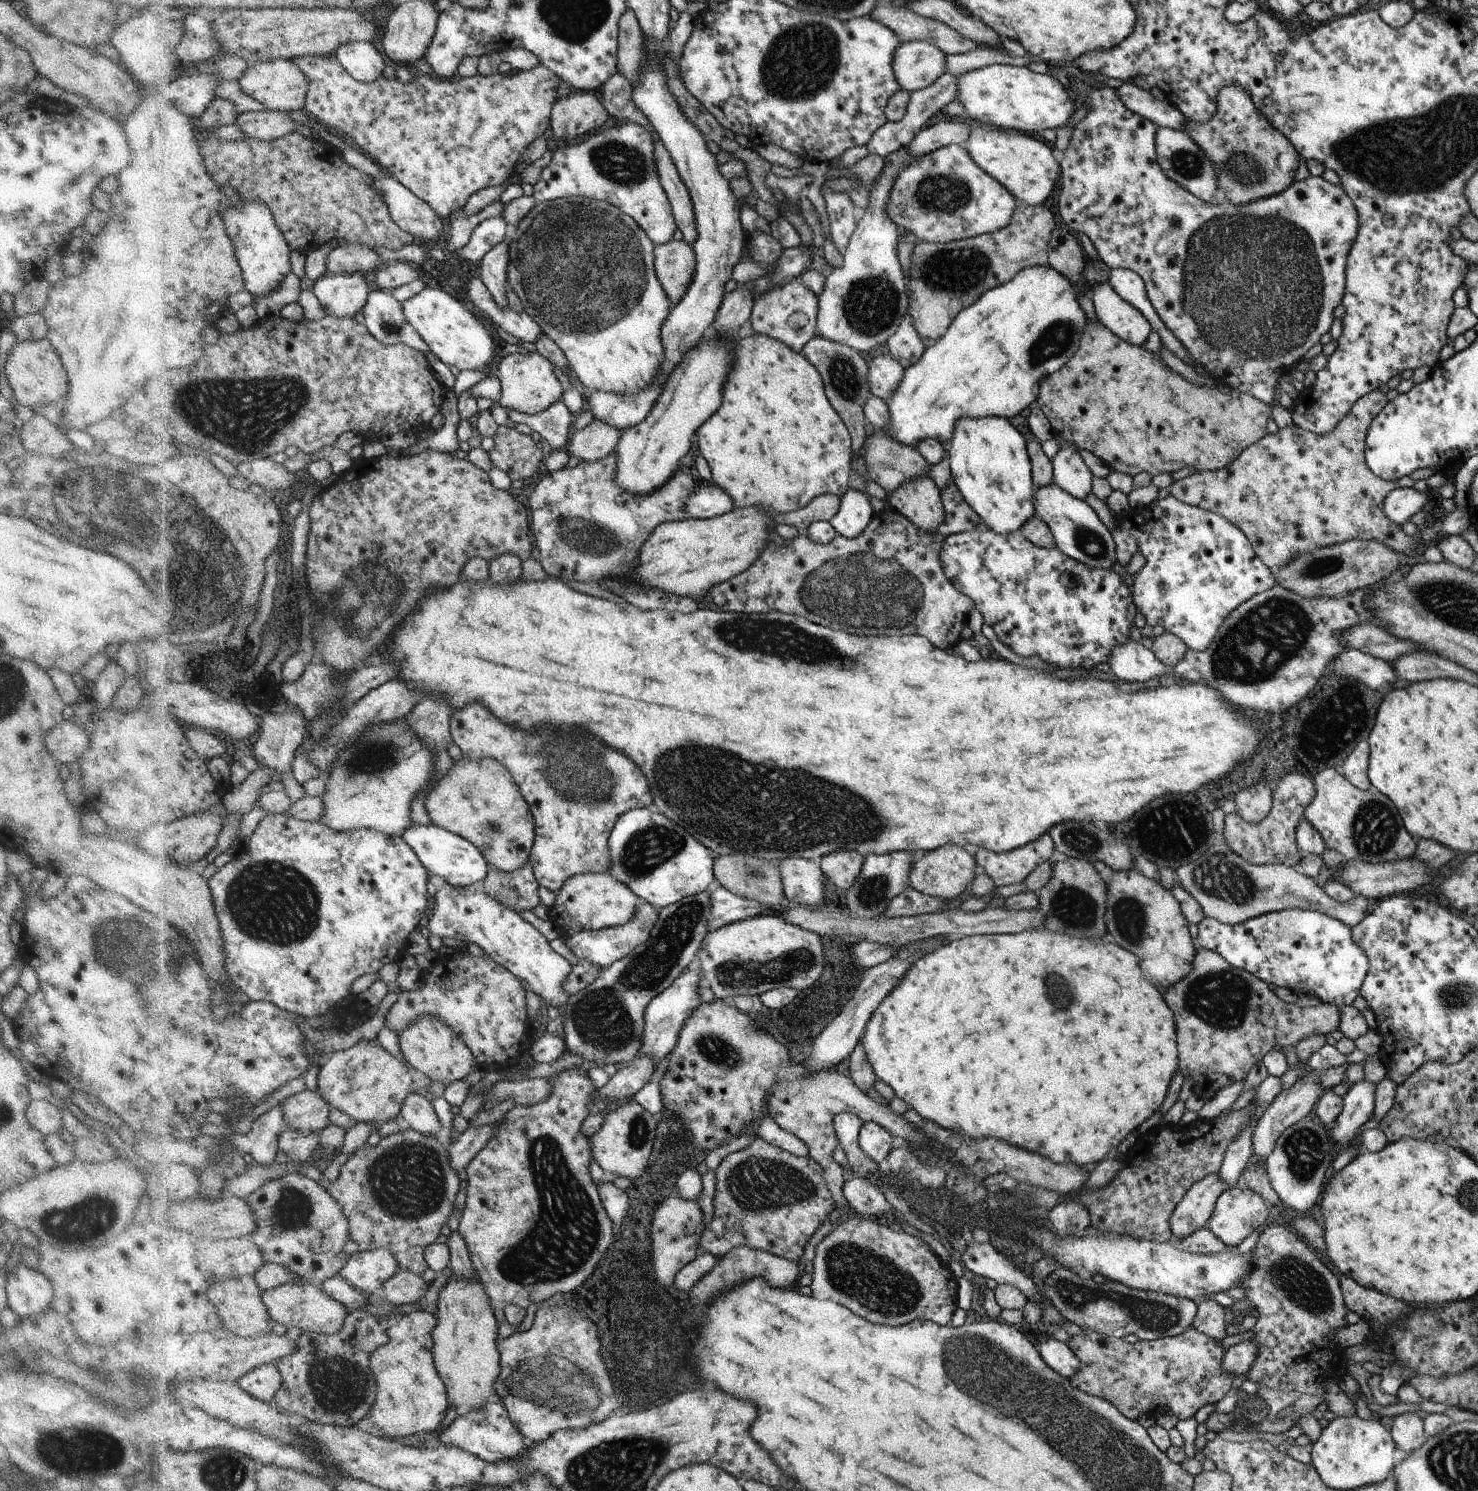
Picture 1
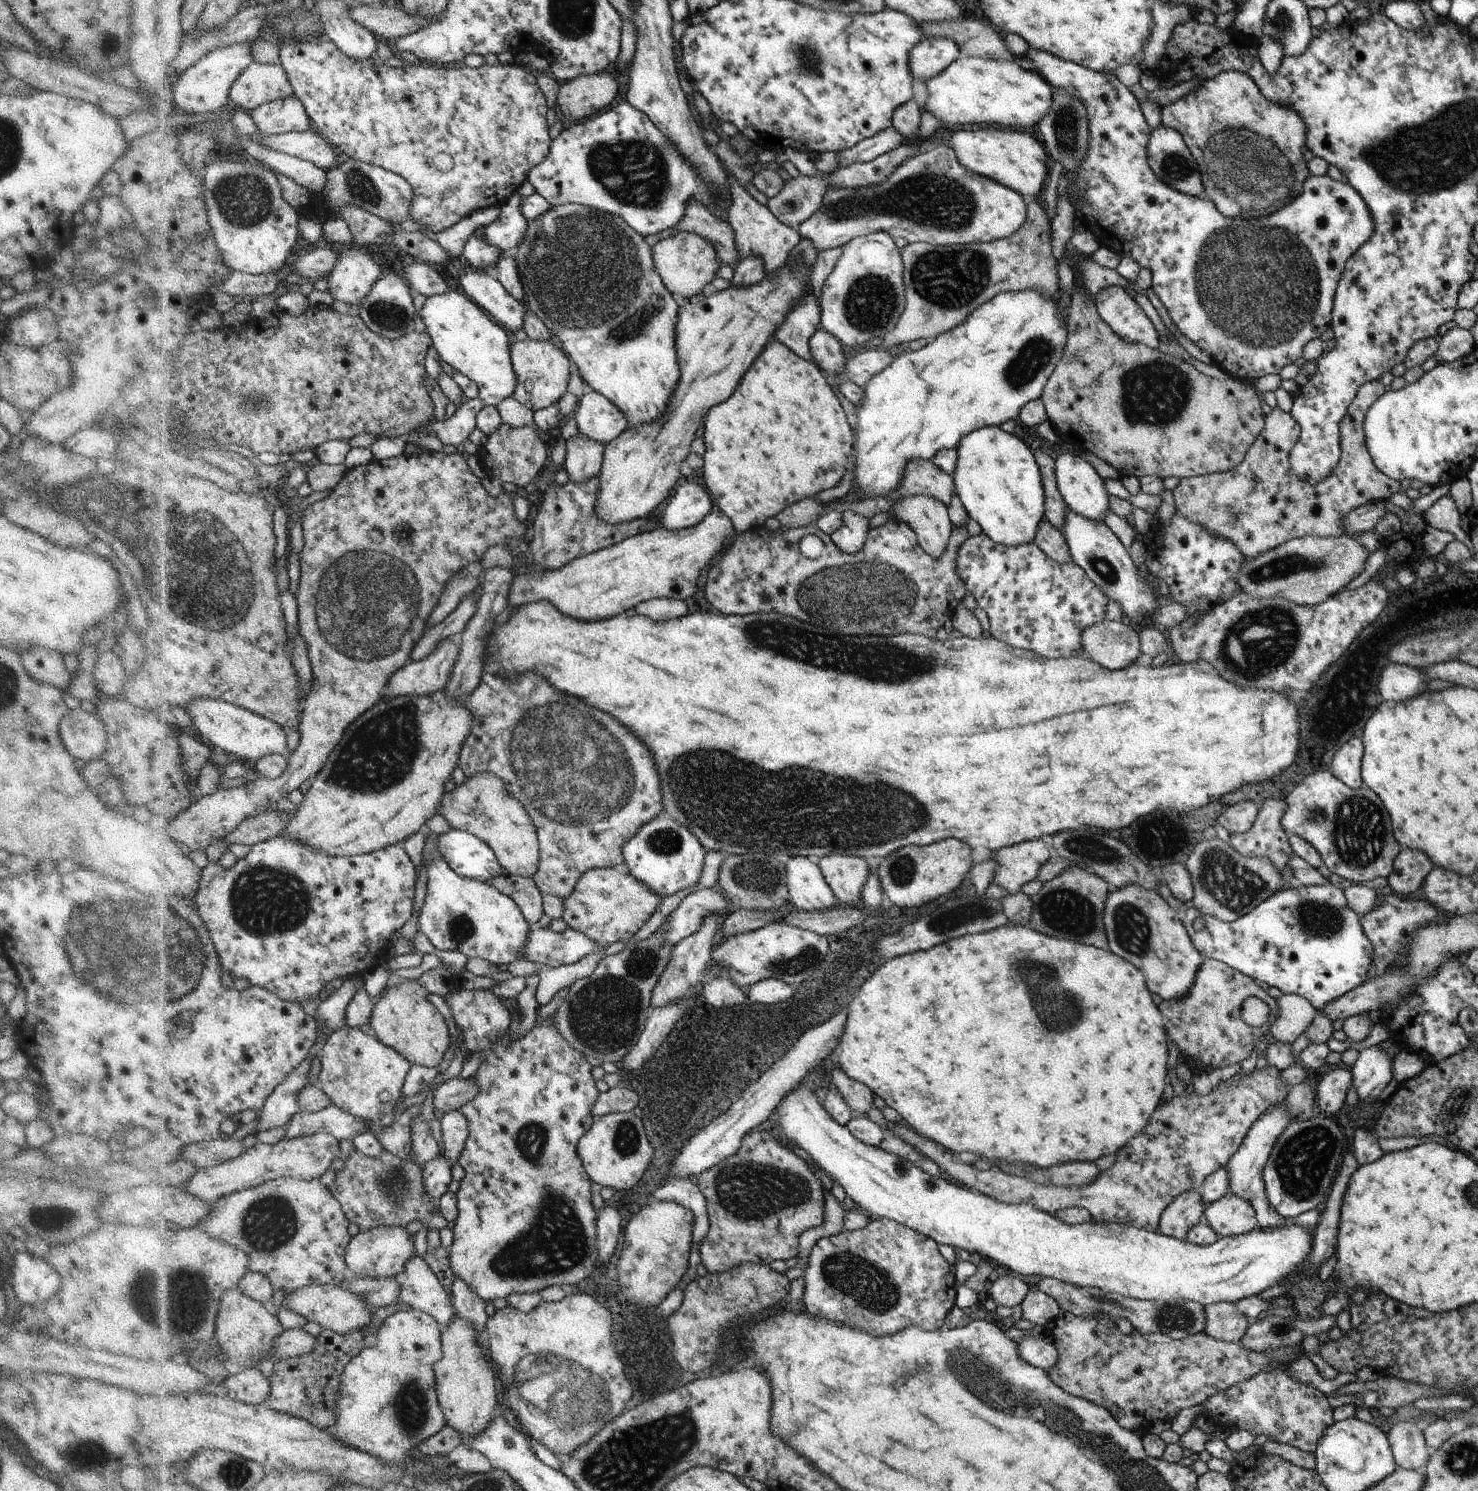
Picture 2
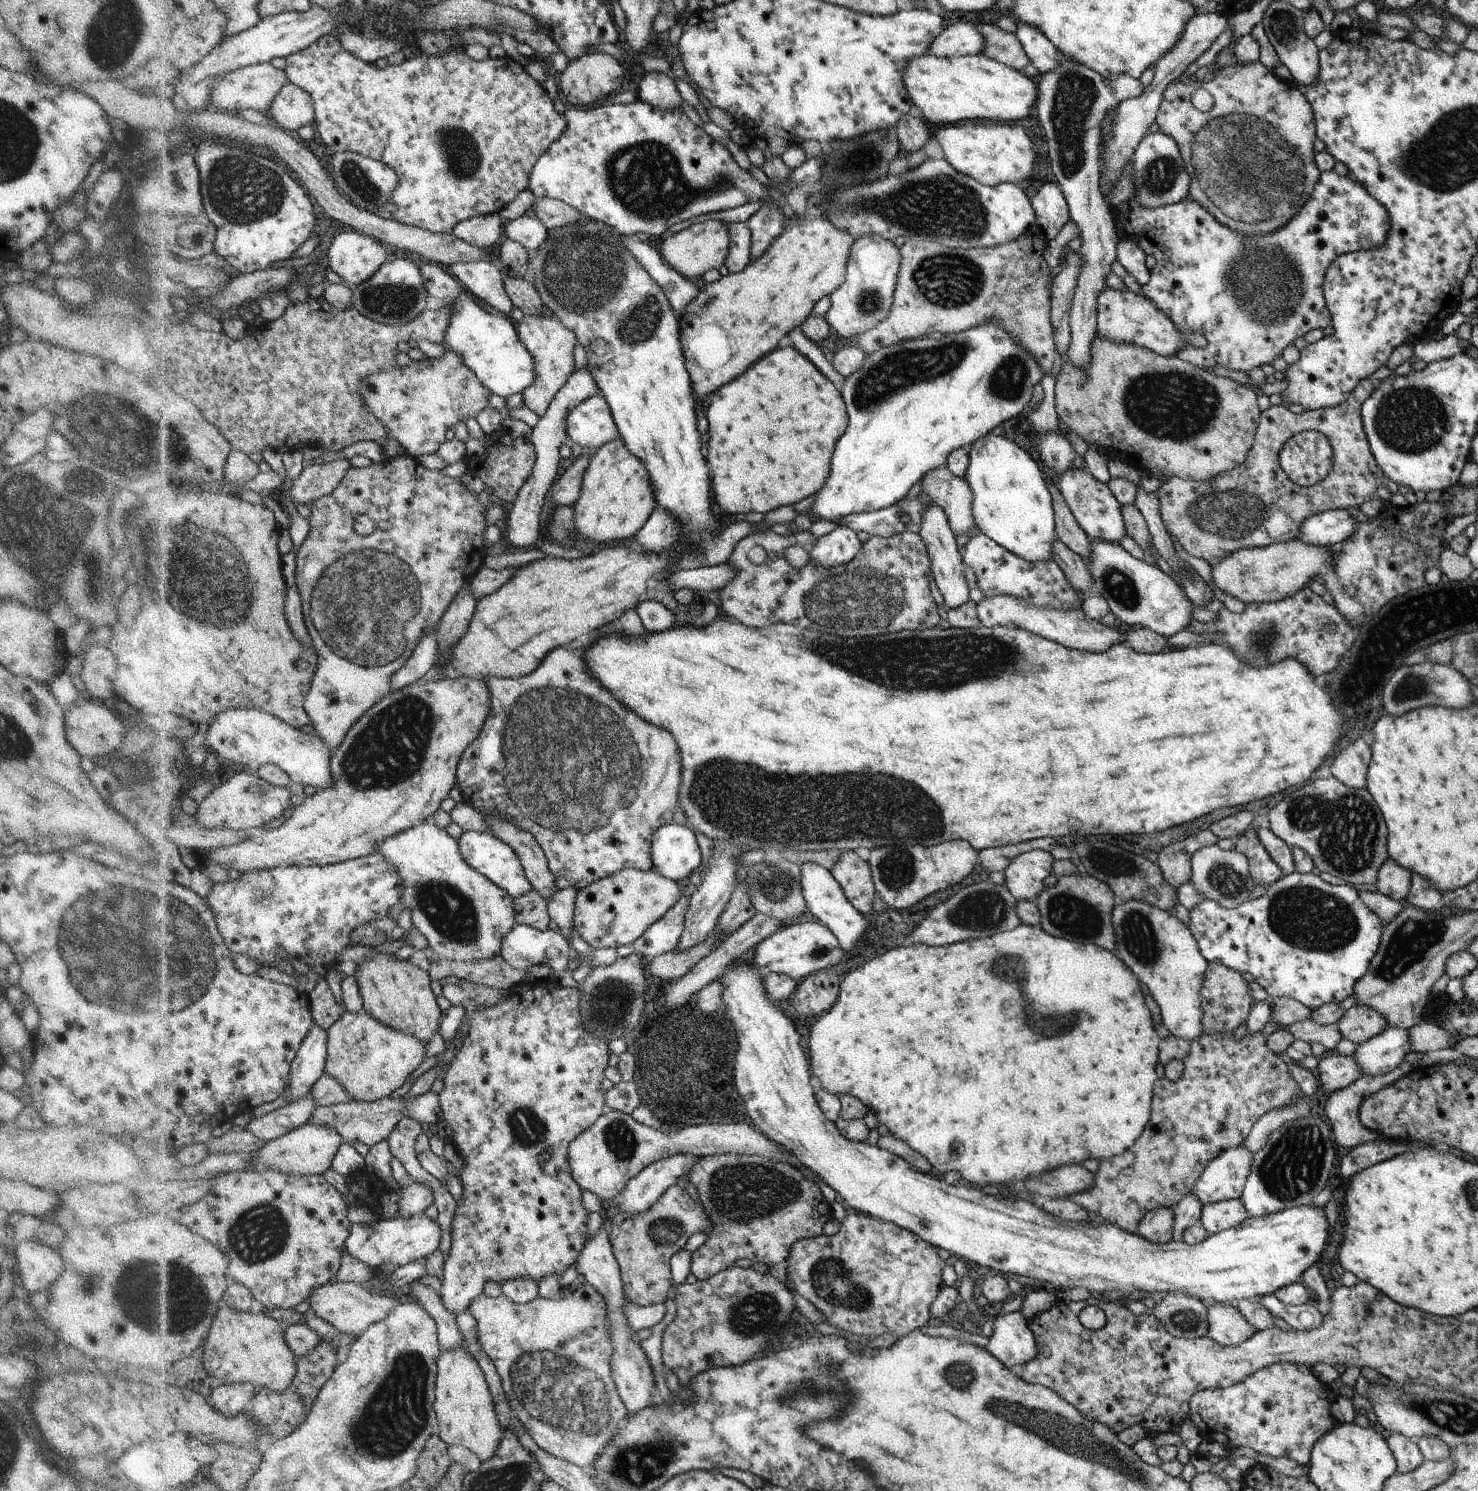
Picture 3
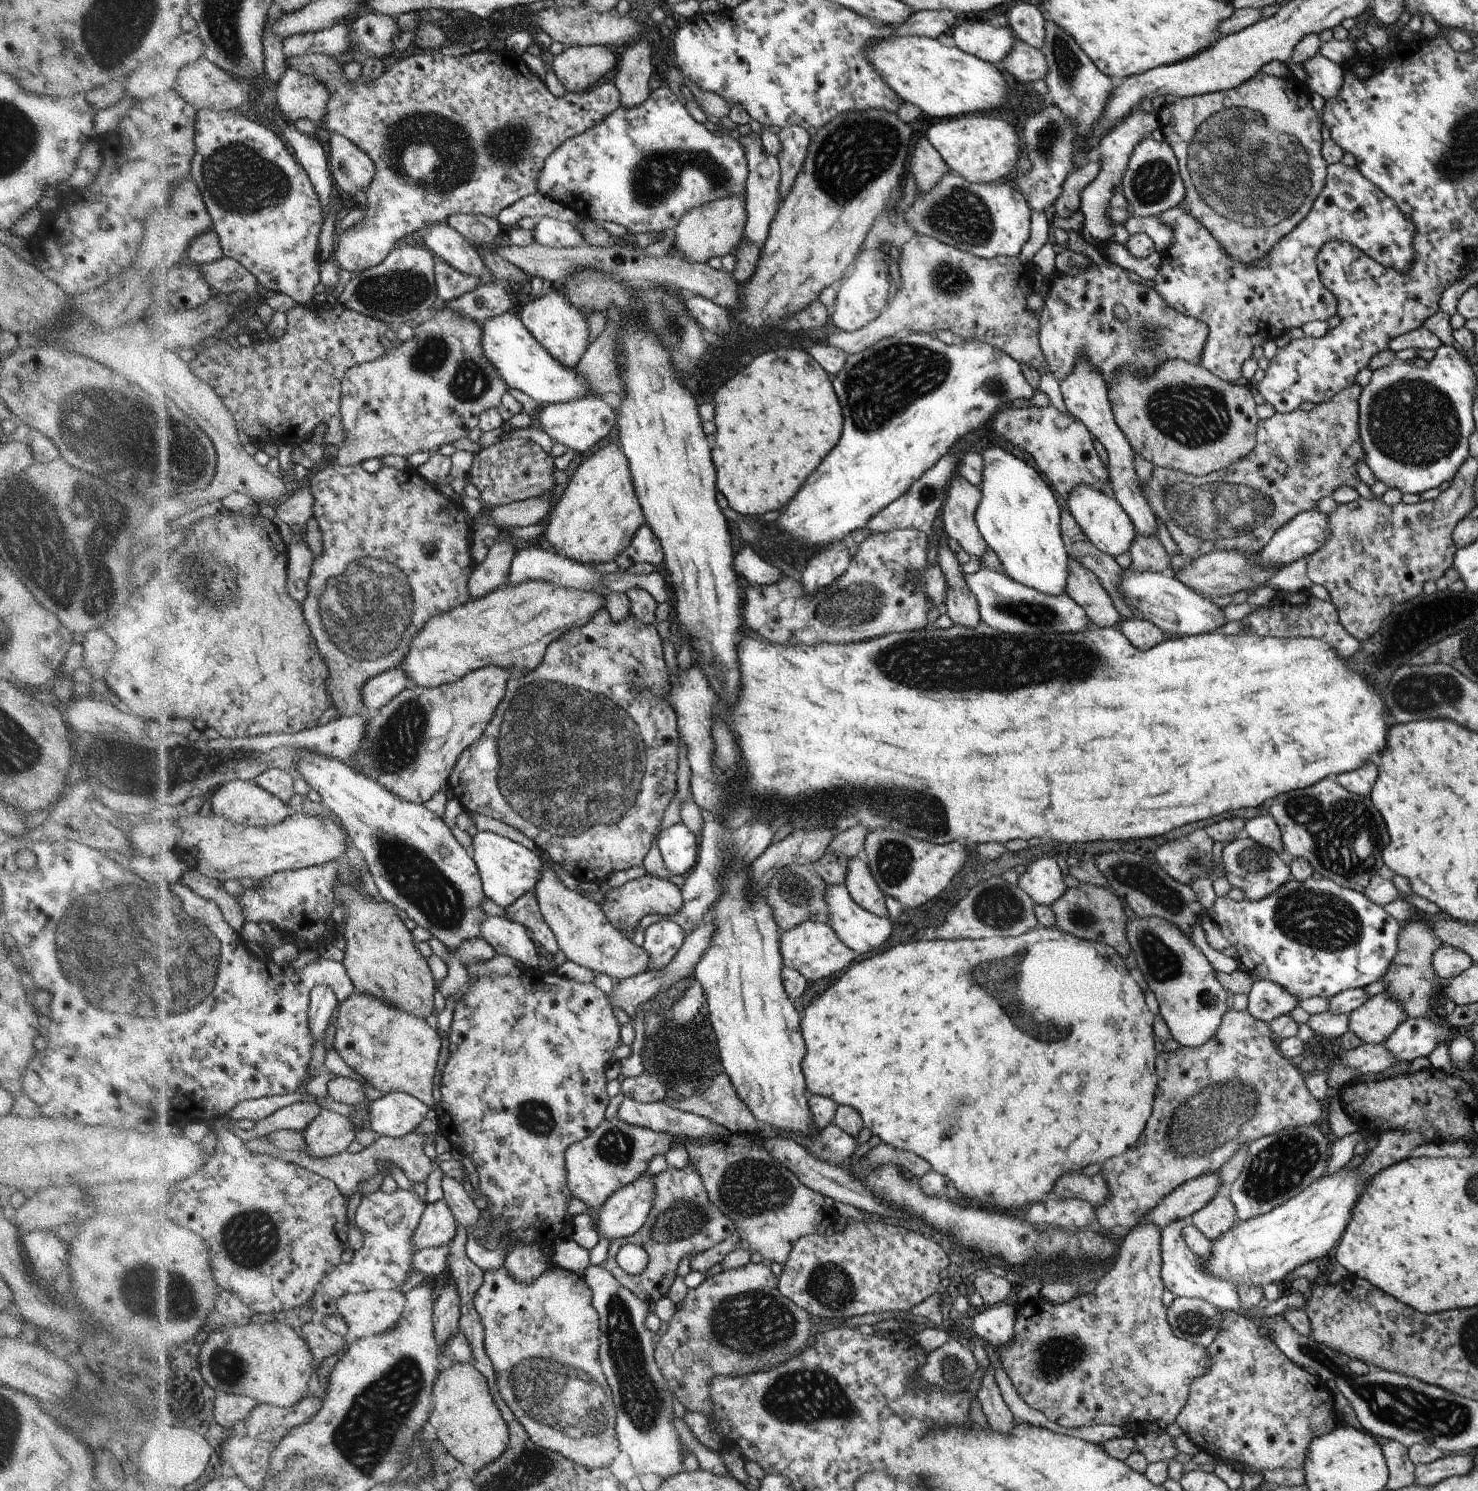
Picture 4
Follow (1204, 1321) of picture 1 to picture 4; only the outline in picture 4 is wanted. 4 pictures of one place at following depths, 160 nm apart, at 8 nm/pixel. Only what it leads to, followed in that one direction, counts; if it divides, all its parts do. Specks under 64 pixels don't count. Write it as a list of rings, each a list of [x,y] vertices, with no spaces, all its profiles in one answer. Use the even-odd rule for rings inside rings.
[[[1221,1311],[1220,1324],[1217,1338],[1207,1350],[1211,1356],[1211,1368],[1206,1375],[1194,1380],[1189,1402],[1177,1416],[1178,1426],[1200,1450],[1224,1464],[1231,1464],[1241,1473],[1245,1471],[1244,1464],[1250,1464],[1262,1474],[1265,1470],[1277,1468],[1302,1469],[1310,1442],[1336,1429],[1334,1400],[1327,1383],[1294,1364],[1276,1343],[1261,1335],[1255,1322],[1236,1311]]]

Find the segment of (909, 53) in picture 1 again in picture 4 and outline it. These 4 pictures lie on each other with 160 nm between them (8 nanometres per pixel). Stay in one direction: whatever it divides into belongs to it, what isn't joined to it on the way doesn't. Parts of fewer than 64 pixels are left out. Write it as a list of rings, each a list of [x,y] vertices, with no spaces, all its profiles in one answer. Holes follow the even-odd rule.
[[[964,21],[954,26],[950,34],[962,52],[995,64],[1000,64],[1017,41],[1009,26],[995,28],[986,21]]]

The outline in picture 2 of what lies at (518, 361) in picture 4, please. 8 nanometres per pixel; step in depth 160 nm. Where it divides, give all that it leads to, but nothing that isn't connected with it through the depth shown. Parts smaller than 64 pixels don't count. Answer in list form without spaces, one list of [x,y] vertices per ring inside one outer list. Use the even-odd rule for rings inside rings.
[[[450,290],[426,297],[417,314],[422,318],[425,331],[431,336],[439,357],[476,382],[478,398],[484,406],[497,407],[499,402],[512,396],[518,386],[518,376],[510,366],[508,334],[494,320],[490,320],[490,316],[480,312],[480,307],[474,301],[468,300],[462,292]]]

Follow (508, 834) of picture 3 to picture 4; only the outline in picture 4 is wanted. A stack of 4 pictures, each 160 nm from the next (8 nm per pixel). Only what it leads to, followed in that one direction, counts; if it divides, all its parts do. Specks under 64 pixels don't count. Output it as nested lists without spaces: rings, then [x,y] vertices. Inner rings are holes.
[[[545,857],[542,862],[541,875],[533,892],[543,918],[554,932],[559,949],[564,952],[567,960],[594,972],[606,973],[612,979],[627,979],[648,971],[651,958],[644,947],[634,944],[617,931],[609,923],[598,903],[587,899],[578,891],[566,888]]]

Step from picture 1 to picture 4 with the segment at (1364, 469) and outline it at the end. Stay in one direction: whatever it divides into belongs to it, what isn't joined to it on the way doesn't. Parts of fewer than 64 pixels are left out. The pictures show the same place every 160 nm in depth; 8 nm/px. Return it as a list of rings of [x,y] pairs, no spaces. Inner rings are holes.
[[[1357,383],[1351,387],[1341,390],[1334,395],[1327,403],[1320,403],[1314,406],[1310,411],[1293,410],[1291,413],[1276,412],[1272,417],[1262,419],[1258,427],[1258,442],[1257,446],[1253,448],[1248,456],[1238,463],[1234,463],[1228,468],[1222,469],[1218,472],[1210,473],[1203,477],[1195,477],[1182,471],[1176,472],[1174,469],[1164,467],[1154,467],[1153,476],[1148,482],[1148,486],[1144,489],[1141,482],[1140,486],[1143,490],[1150,507],[1153,512],[1158,515],[1163,523],[1167,526],[1171,537],[1178,546],[1182,554],[1189,560],[1201,559],[1209,552],[1230,552],[1230,551],[1244,551],[1245,553],[1259,553],[1266,547],[1271,540],[1276,536],[1278,530],[1284,527],[1286,523],[1290,523],[1301,512],[1309,511],[1316,508],[1319,501],[1324,497],[1331,497],[1332,494],[1341,487],[1355,488],[1356,484],[1360,482],[1358,472],[1356,471],[1356,463],[1359,460],[1364,460],[1365,450],[1363,449],[1363,442],[1361,441],[1359,429],[1359,398],[1362,392],[1362,385]]]

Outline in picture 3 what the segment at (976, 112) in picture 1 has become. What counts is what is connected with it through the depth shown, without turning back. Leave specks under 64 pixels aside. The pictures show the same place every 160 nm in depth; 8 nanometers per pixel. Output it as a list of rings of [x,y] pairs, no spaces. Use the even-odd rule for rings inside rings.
[[[928,49],[905,65],[902,80],[910,100],[920,109],[921,116],[936,126],[951,126],[962,120],[1022,120],[1036,102],[1036,84],[1028,76],[985,55],[942,58]]]

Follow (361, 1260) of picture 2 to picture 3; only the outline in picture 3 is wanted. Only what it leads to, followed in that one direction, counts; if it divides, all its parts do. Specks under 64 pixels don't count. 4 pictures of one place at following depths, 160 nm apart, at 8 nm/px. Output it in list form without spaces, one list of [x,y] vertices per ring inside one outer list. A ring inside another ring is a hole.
[[[426,1215],[383,1221],[375,1219],[371,1224],[353,1224],[353,1235],[350,1235],[346,1251],[370,1267],[387,1270],[391,1266],[400,1268],[420,1258],[427,1258],[436,1252],[440,1241],[441,1230],[438,1222]]]

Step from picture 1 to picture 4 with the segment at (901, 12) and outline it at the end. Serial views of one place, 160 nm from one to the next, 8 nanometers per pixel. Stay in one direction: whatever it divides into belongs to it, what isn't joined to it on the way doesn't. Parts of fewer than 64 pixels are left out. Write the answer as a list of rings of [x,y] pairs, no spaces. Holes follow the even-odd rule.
[[[1017,39],[1008,55],[1000,62],[1020,83],[1042,80],[1047,71],[1046,57],[1040,49]]]

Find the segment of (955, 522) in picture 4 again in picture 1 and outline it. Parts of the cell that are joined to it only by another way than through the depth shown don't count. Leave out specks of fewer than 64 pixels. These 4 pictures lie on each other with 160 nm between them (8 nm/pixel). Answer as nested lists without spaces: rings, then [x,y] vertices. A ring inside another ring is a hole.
[[[874,429],[872,434],[865,440],[866,454],[863,456],[868,476],[891,493],[902,486],[908,479],[915,479],[922,475],[928,475],[930,471],[929,462],[912,445],[899,443],[894,440],[886,431]]]

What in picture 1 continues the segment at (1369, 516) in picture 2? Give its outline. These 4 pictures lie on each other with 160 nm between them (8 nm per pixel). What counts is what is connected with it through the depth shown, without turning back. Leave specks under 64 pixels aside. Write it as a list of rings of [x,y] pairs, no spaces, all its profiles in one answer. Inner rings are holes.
[[[1414,487],[1394,489],[1385,498],[1383,511],[1388,518],[1396,524],[1402,525],[1411,520],[1415,514],[1424,510],[1427,506],[1428,494],[1419,492]]]

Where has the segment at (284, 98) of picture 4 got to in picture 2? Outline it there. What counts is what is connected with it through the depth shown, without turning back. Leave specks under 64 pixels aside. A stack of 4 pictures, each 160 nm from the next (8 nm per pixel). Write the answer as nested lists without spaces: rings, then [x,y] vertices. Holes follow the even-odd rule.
[[[297,96],[263,104],[254,109],[251,116],[257,130],[266,135],[315,130],[313,119]]]

